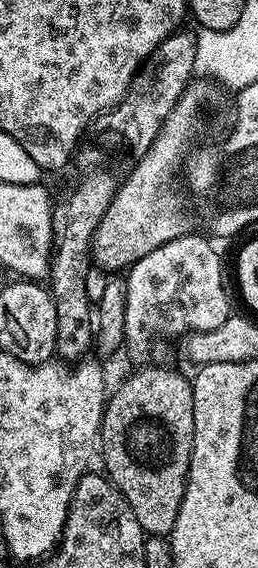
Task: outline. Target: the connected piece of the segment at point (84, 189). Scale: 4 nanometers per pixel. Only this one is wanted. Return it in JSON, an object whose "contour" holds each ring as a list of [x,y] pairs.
{"contour":[[[178,29],[162,41],[149,56],[145,58],[137,76],[131,81],[124,97],[102,115],[97,116],[91,124],[91,136],[97,147],[82,146],[76,152],[77,180],[73,188],[60,200],[56,200],[53,208],[53,258],[49,261],[49,278],[51,294],[55,301],[55,313],[57,314],[57,355],[65,361],[81,361],[86,358],[85,353],[90,351],[95,343],[95,307],[87,297],[87,273],[91,266],[93,253],[93,238],[95,231],[99,229],[99,221],[103,221],[103,213],[107,213],[107,207],[117,196],[119,175],[109,160],[109,151],[125,151],[130,147],[134,153],[140,153],[148,149],[155,141],[163,121],[175,109],[179,97],[185,91],[185,86],[194,78],[193,65],[195,63],[196,34],[191,30]]]}

